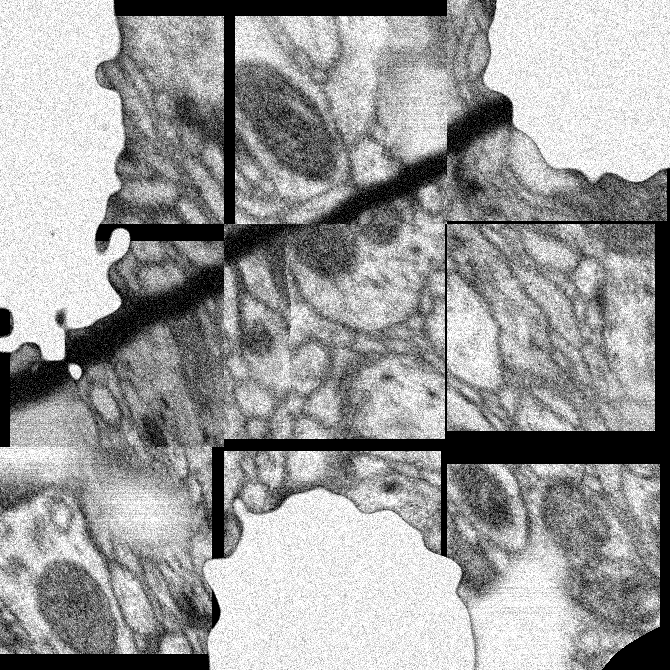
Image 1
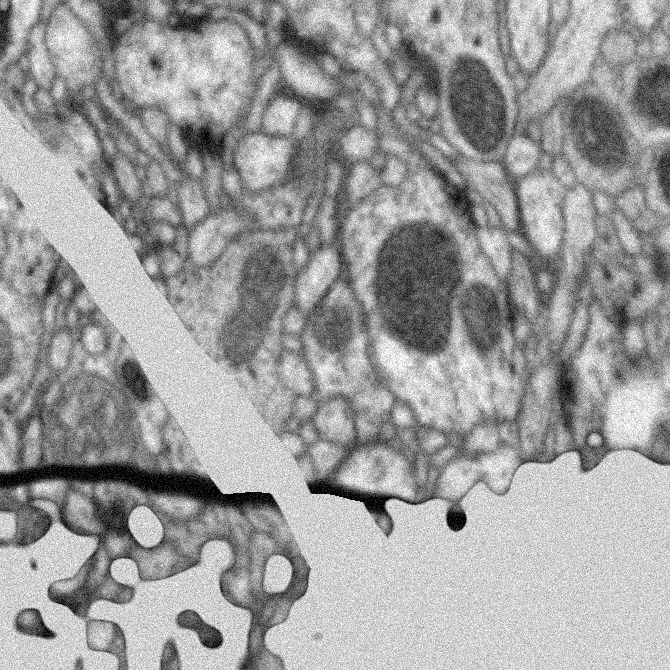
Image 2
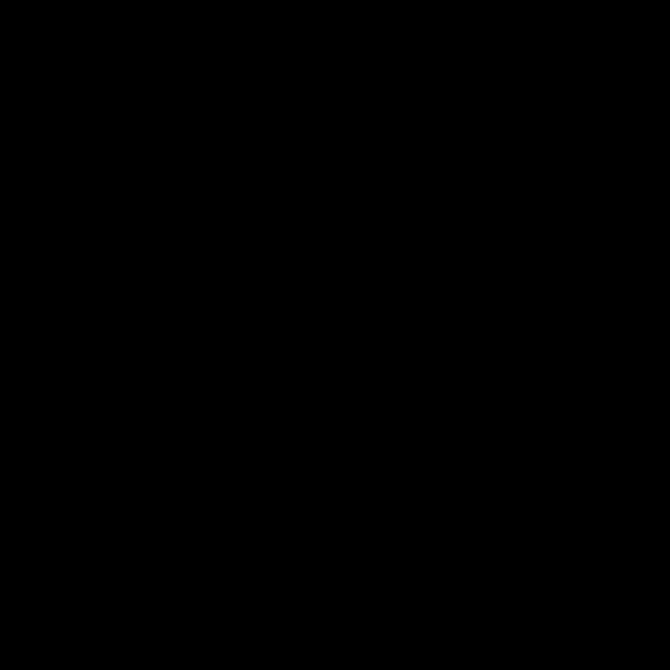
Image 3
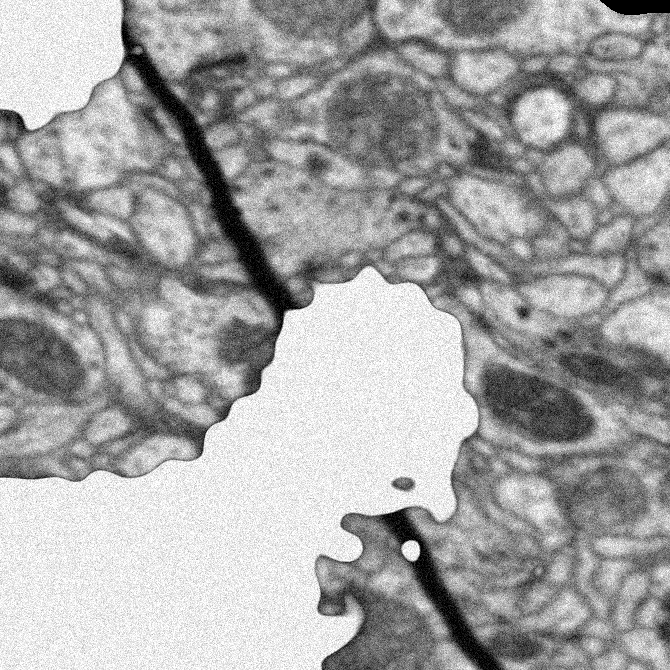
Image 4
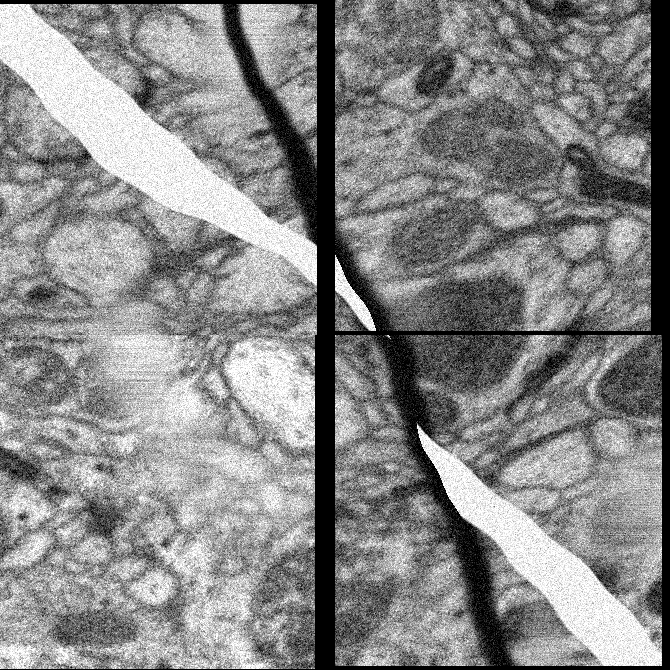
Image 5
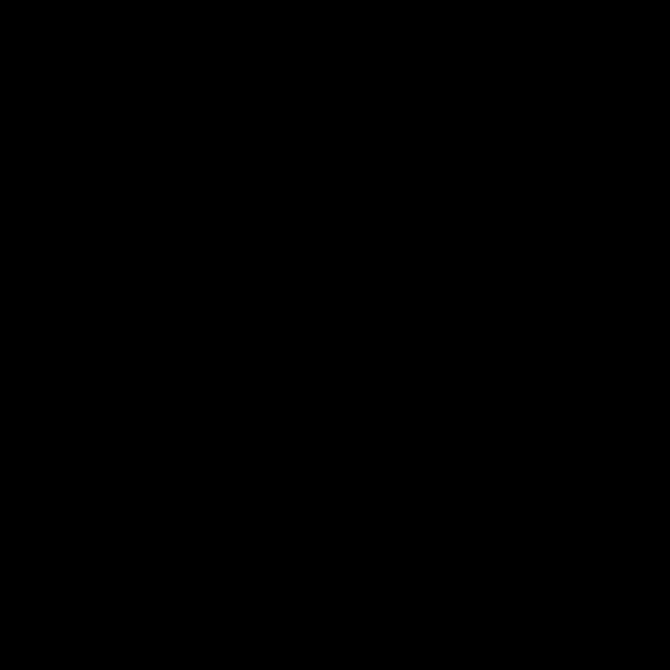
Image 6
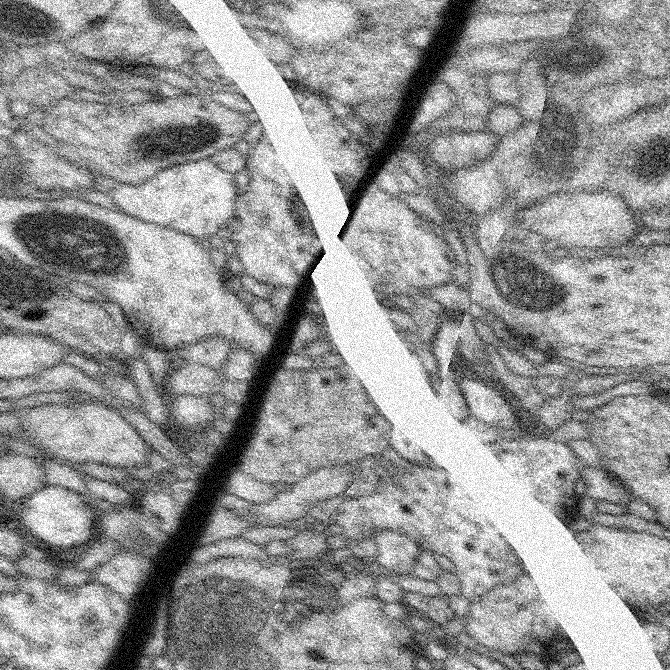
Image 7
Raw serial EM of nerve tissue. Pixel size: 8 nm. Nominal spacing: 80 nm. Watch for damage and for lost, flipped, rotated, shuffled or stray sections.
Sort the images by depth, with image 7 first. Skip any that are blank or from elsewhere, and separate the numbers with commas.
7, 4, 1, 2, 5

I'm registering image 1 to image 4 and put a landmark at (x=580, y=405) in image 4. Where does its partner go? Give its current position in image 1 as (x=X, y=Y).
(x=499, y=539)

